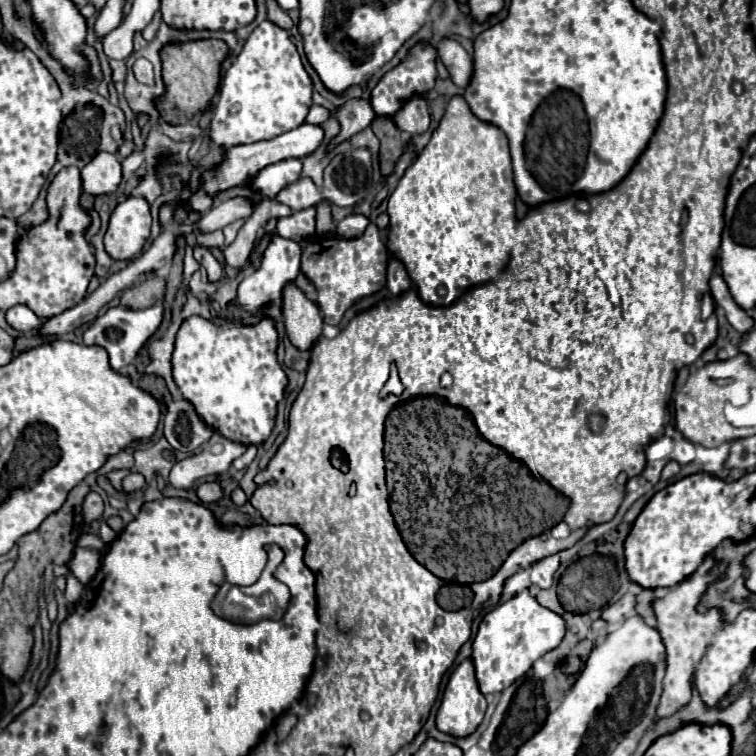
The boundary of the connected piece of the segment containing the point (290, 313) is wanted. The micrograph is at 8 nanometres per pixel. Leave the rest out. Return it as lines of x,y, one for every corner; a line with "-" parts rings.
289,283
283,291
283,321
291,343
301,351
313,349
315,341
321,337
323,317
319,307
311,303
295,283

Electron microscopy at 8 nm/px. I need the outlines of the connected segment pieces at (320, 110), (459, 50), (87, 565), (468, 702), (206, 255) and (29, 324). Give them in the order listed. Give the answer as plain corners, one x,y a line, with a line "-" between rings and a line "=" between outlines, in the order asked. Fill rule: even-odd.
313,105
309,115
307,115
307,123
315,123
315,125
321,125
323,121
327,121
331,117
331,113
325,109
325,107
319,107
319,105
=
443,37
435,47
437,47
437,55
441,57
443,65
447,67
447,71
451,75
451,81
457,87
465,89
469,85
469,79
473,73
473,61
471,61
469,53
457,41
453,41
449,37
=
81,547
75,549
75,555
73,555
71,563
69,563
71,573
83,585
87,585
95,577
99,567
101,567
101,553
95,551
95,549
81,549
=
465,659
449,677
437,711
437,729
453,737
467,737
483,721
485,709
487,701
479,691
473,661
=
195,247
193,250
193,256
203,266
206,271
214,274
207,274
210,282
219,281
223,275
223,268
212,253
205,247
=
15,305
7,311
7,323
17,331
31,331
41,327
41,319
27,307
27,305

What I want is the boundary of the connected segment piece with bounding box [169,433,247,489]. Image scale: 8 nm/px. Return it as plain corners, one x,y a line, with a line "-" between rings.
213,433
213,437
203,445
203,451
191,455
183,461
177,461
171,469
169,483
177,489
191,489
193,483
205,475
227,473
231,463
245,453
247,445
231,441
221,433

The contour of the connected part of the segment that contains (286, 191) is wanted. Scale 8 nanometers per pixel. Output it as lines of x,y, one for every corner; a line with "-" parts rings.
301,177
295,183
283,187
277,195
275,201
289,205
293,211
301,211
307,207
313,207
319,203
319,189
315,187
315,183
309,177

